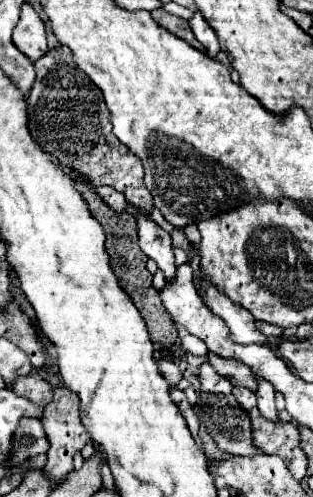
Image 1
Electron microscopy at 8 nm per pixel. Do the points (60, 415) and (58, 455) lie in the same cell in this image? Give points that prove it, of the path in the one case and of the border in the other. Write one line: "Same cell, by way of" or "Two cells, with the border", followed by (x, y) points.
Same cell, by way of (51, 421)

